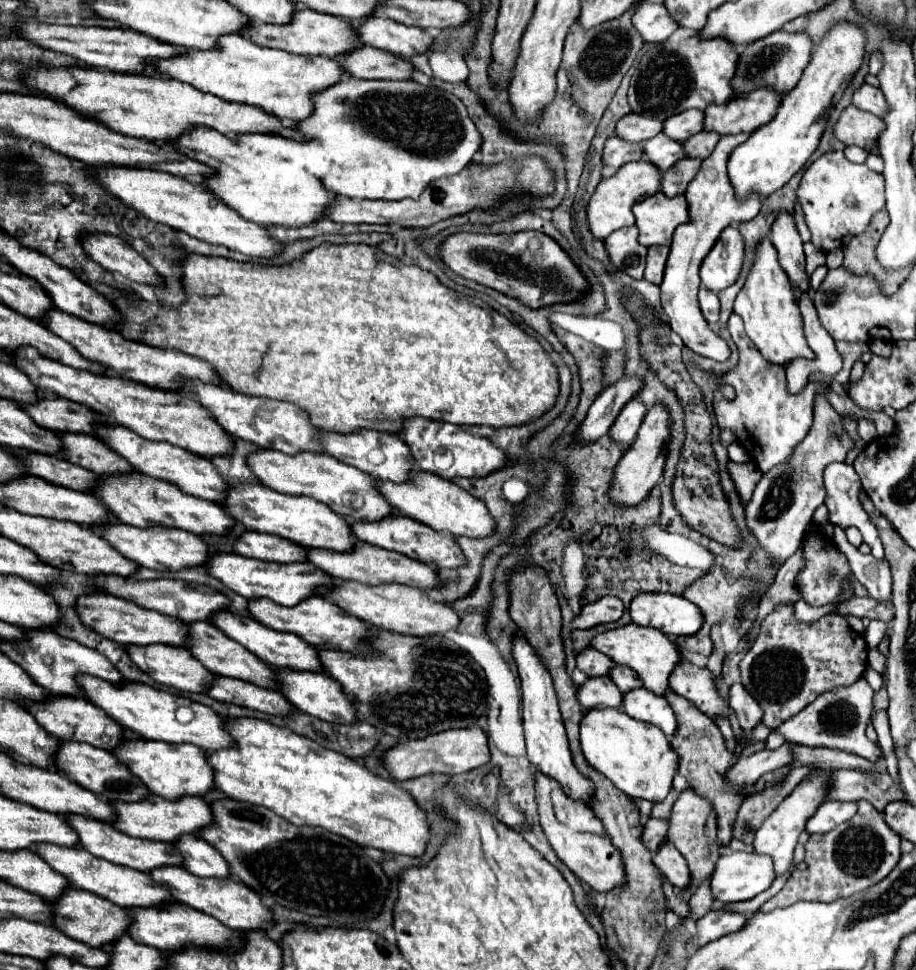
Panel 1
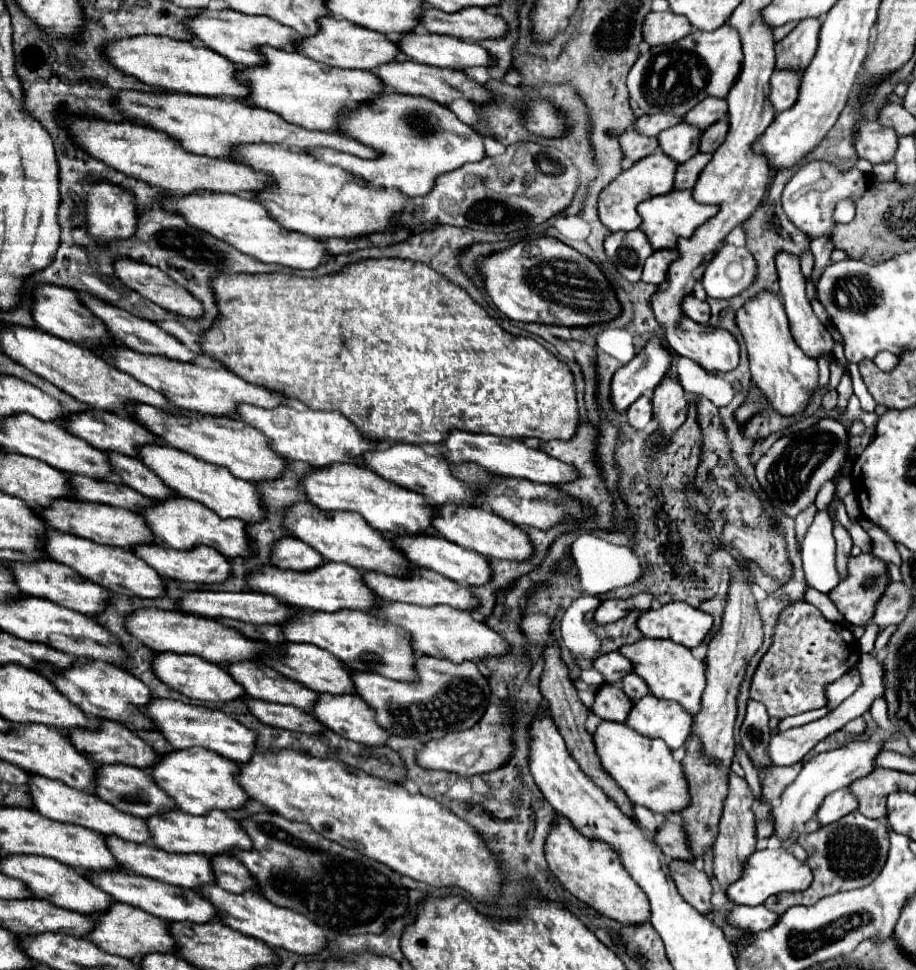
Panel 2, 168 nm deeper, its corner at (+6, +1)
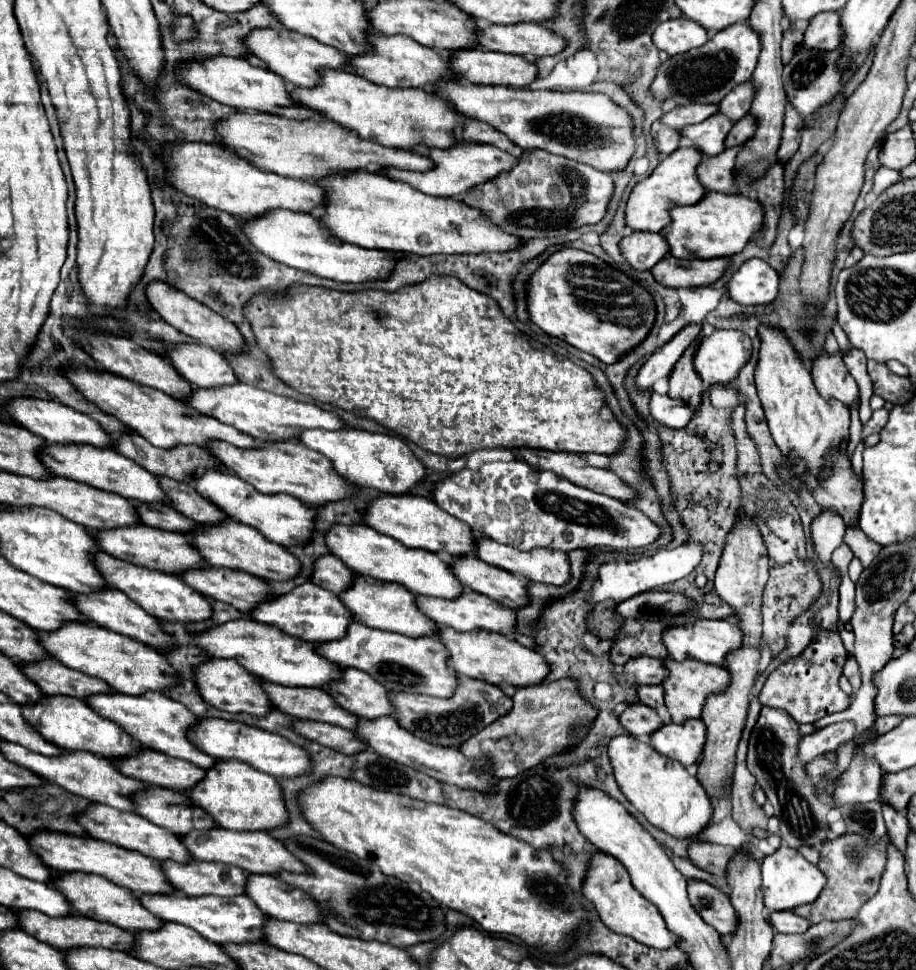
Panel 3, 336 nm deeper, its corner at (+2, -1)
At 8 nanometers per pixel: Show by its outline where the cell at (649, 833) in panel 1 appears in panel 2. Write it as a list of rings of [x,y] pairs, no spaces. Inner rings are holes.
[[[665,822],[665,826],[653,834],[655,842],[659,842],[659,848],[663,850],[663,854],[667,858],[673,858],[673,860],[689,860],[693,862],[695,856],[693,852],[689,850],[689,840],[687,840],[687,834],[681,826],[677,824],[671,824],[671,822]]]

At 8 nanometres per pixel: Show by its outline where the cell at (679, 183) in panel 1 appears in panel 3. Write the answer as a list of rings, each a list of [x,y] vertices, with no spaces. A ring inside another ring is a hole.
[[[727,148],[719,156],[703,158],[697,168],[697,178],[707,190],[729,194],[733,192],[733,166],[739,148]]]

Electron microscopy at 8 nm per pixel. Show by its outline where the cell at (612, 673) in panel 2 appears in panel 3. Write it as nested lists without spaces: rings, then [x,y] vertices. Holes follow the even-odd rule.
[[[649,656],[631,658],[623,666],[623,672],[635,676],[637,686],[639,684],[661,684],[663,678],[667,676],[667,672],[663,668],[663,660],[661,658],[649,658]]]

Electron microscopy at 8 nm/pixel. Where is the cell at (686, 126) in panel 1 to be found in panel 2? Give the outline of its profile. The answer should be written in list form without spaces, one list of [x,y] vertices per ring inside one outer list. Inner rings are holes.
[[[705,98],[703,102],[699,102],[699,106],[695,106],[695,110],[689,110],[687,120],[693,126],[703,126],[709,128],[711,124],[715,124],[717,120],[727,116],[727,100],[723,98]]]

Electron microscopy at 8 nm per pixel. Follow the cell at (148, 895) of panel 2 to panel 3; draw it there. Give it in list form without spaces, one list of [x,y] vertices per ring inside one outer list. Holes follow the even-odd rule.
[[[171,892],[167,896],[139,896],[141,904],[159,916],[161,920],[167,922],[177,922],[183,926],[193,928],[199,932],[205,940],[211,940],[215,944],[225,944],[225,942],[261,942],[263,940],[263,920],[265,914],[247,898],[247,896],[233,896],[233,898],[221,898],[221,896],[185,896],[179,892]]]

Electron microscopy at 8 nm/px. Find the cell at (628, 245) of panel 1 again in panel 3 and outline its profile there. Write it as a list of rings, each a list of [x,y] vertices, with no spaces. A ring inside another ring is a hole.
[[[633,232],[619,242],[621,256],[635,270],[651,270],[667,254],[667,248],[665,238],[655,232]]]

